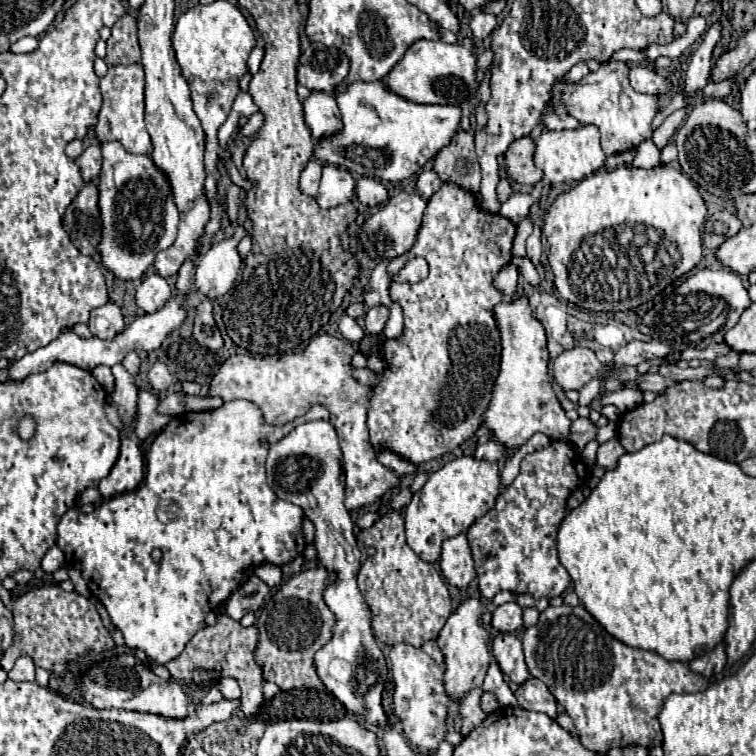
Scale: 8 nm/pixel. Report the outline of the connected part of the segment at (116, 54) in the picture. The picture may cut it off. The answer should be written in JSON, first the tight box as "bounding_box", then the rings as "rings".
{"bounding_box":[108,14,140,64],"rings":[[[124,14],[112,26],[112,36],[108,38],[108,64],[134,64],[140,62],[140,44],[136,36],[136,18]]]}

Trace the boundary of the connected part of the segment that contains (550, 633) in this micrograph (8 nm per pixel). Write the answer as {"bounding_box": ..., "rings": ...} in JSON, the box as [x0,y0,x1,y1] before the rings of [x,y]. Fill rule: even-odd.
{"bounding_box":[522,606,710,754],"rings":[[[548,606],[538,624],[522,634],[528,672],[542,680],[556,702],[568,712],[580,742],[598,754],[610,748],[638,744],[654,748],[662,744],[658,712],[672,692],[700,692],[710,680],[690,670],[688,662],[668,662],[662,656],[632,648],[612,638],[592,614],[580,606]]]}

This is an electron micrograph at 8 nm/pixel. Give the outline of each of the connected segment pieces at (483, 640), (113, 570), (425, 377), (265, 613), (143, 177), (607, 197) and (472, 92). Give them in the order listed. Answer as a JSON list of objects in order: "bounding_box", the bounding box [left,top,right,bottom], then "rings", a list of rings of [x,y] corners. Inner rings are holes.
[{"bounding_box":[438,598,490,704],"rings":[[[468,598],[464,600],[458,610],[448,618],[446,626],[442,628],[440,636],[438,636],[438,646],[444,654],[444,688],[446,694],[450,696],[450,700],[454,700],[456,704],[462,702],[462,698],[474,690],[480,688],[484,682],[484,676],[488,672],[490,666],[490,648],[488,648],[488,632],[480,626],[480,600],[476,598]]]},{"bounding_box":[56,400,328,664],"rings":[[[248,400],[224,402],[220,408],[210,410],[210,412],[184,412],[184,416],[174,416],[170,420],[170,424],[152,442],[152,446],[150,446],[150,450],[146,454],[146,478],[136,490],[118,494],[114,498],[108,498],[106,502],[102,502],[102,506],[98,506],[90,514],[84,514],[84,512],[80,512],[78,506],[74,506],[62,516],[62,520],[58,524],[58,542],[56,544],[62,548],[62,542],[64,542],[62,552],[66,554],[66,566],[78,568],[82,572],[84,580],[88,584],[92,584],[92,586],[88,586],[90,592],[104,604],[104,608],[108,610],[108,614],[112,618],[112,624],[122,632],[124,642],[126,642],[128,648],[142,650],[156,664],[168,664],[170,660],[174,660],[174,656],[178,656],[182,652],[182,648],[190,642],[190,638],[198,630],[202,630],[206,626],[204,624],[206,614],[210,610],[214,610],[216,606],[220,606],[230,596],[230,592],[242,582],[242,578],[244,578],[242,572],[246,568],[260,566],[260,564],[276,564],[276,566],[280,566],[280,564],[286,564],[288,560],[292,560],[292,558],[296,558],[298,554],[304,552],[304,548],[306,548],[306,542],[304,542],[304,536],[302,536],[304,512],[296,504],[290,504],[290,502],[284,502],[284,500],[276,498],[276,494],[266,484],[264,464],[266,464],[266,456],[268,456],[268,446],[272,442],[276,442],[282,436],[286,436],[300,422],[310,422],[310,420],[328,420],[328,410],[324,406],[320,406],[320,404],[314,404],[302,418],[296,418],[294,422],[288,422],[288,424],[282,424],[282,426],[266,424],[260,408],[256,404],[252,404],[252,402],[248,402]],[[154,548],[162,550],[162,560],[160,562],[152,560],[152,550]]]},{"bounding_box":[368,182,516,466],"rings":[[[446,182],[430,200],[428,200],[428,206],[424,210],[424,222],[418,230],[418,236],[416,236],[416,244],[412,246],[410,252],[406,252],[404,256],[400,258],[394,258],[388,262],[388,276],[394,280],[394,276],[406,266],[408,260],[416,258],[416,256],[422,256],[426,262],[428,262],[428,276],[422,278],[420,282],[392,282],[390,284],[390,298],[392,302],[398,302],[404,310],[404,330],[398,338],[392,338],[392,340],[384,340],[382,344],[382,358],[386,360],[386,370],[382,370],[378,374],[378,384],[372,388],[370,392],[370,400],[368,400],[368,428],[370,428],[370,442],[374,446],[374,450],[390,450],[394,454],[398,454],[400,458],[412,462],[414,466],[422,466],[426,464],[428,460],[434,460],[434,458],[440,458],[448,452],[452,452],[454,448],[458,448],[460,444],[464,444],[466,440],[470,440],[476,430],[482,426],[482,416],[490,404],[490,392],[494,388],[494,380],[498,376],[498,370],[500,370],[500,334],[498,334],[498,328],[496,328],[496,320],[492,316],[492,308],[502,302],[502,300],[512,300],[512,296],[506,296],[506,294],[500,294],[494,284],[492,284],[492,278],[498,274],[498,270],[502,266],[506,266],[512,258],[510,254],[510,248],[512,248],[512,240],[514,240],[514,232],[516,232],[516,226],[498,216],[498,214],[488,214],[488,212],[482,212],[478,206],[476,206],[476,200],[472,196],[472,192],[468,190],[462,190],[460,186],[456,184],[450,184]]]},{"bounding_box":[254,566,334,690],"rings":[[[322,566],[302,570],[300,574],[294,574],[290,580],[286,580],[286,584],[282,584],[276,594],[272,594],[272,598],[262,608],[262,614],[256,618],[260,640],[254,660],[258,660],[264,680],[274,682],[280,690],[324,688],[314,668],[314,654],[326,644],[326,640],[330,640],[334,630],[334,614],[322,600],[322,592],[334,584],[334,580],[334,572]]]},{"bounding_box":[98,142,178,280],"rings":[[[102,142],[102,172],[98,178],[98,190],[100,190],[100,212],[102,212],[102,242],[100,242],[100,258],[102,266],[106,266],[114,276],[122,280],[138,280],[148,270],[148,266],[154,262],[154,256],[160,250],[166,250],[172,246],[176,232],[178,232],[178,210],[172,202],[172,190],[166,180],[166,176],[154,166],[150,156],[138,156],[130,154],[118,144]]]},{"bounding_box":[542,164,708,312],"rings":[[[622,164],[622,166],[614,168],[612,172],[610,170],[598,170],[596,174],[584,178],[582,182],[578,182],[570,192],[560,194],[552,202],[552,206],[548,208],[548,212],[544,216],[542,234],[546,236],[546,252],[548,252],[552,272],[554,272],[554,286],[558,290],[558,294],[566,302],[572,302],[572,304],[576,304],[580,308],[594,310],[594,312],[626,312],[626,310],[638,308],[640,304],[650,302],[664,288],[672,286],[680,276],[684,276],[686,272],[694,270],[700,264],[700,260],[702,260],[702,228],[704,228],[706,214],[708,214],[706,202],[700,196],[700,192],[694,186],[694,182],[684,172],[680,172],[680,170],[672,168],[672,166],[660,164],[660,166],[654,166],[650,170],[644,170],[644,168],[634,168],[634,166],[624,166]]]},{"bounding_box":[386,36,478,106],"rings":[[[464,36],[454,44],[442,40],[418,40],[414,42],[404,58],[386,76],[386,86],[418,104],[456,104],[462,106],[478,96],[478,54],[472,36]]]}]

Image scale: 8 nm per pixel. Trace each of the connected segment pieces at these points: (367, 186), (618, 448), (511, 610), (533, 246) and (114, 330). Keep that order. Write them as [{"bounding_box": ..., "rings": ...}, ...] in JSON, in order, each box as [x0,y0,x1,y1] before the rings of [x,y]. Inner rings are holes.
[{"bounding_box":[356,178,388,208],"rings":[[[358,178],[356,180],[356,196],[364,206],[374,208],[374,206],[378,206],[378,204],[382,204],[386,200],[388,192],[386,192],[386,188],[382,184],[378,184],[372,178]]]},{"bounding_box":[598,438,624,470],"rings":[[[612,438],[612,440],[604,442],[604,444],[600,444],[600,448],[598,448],[598,464],[602,468],[606,468],[606,470],[608,468],[614,468],[616,466],[616,460],[622,454],[624,454],[624,448],[622,448],[620,440],[618,438]]]},{"bounding_box":[492,602,522,632],"rings":[[[516,602],[496,606],[492,612],[492,626],[498,632],[514,632],[522,626],[522,608]]]},{"bounding_box":[526,224,542,264],"rings":[[[534,224],[534,230],[532,230],[532,234],[528,236],[528,240],[526,240],[526,250],[528,250],[528,258],[530,258],[534,264],[538,264],[540,252],[542,252],[542,248],[540,248],[540,226],[538,226],[538,224]]]},{"bounding_box":[88,302,124,340],"rings":[[[108,302],[104,306],[98,306],[90,312],[90,322],[88,328],[92,336],[98,336],[100,340],[110,340],[110,336],[116,336],[118,332],[124,332],[124,316],[120,306],[114,302]]]}]

